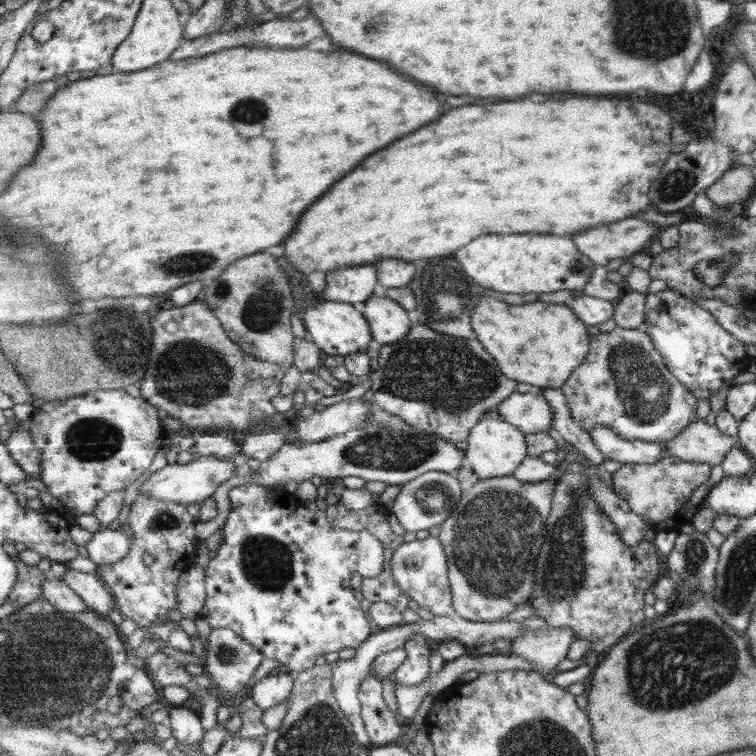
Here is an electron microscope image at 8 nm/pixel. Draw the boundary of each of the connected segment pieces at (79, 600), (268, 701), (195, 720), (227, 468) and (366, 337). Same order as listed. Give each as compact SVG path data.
M48 578L46 582L43 582L43 591L45 591L45 599L58 610L73 613L89 610L83 598L71 586L67 585L63 578Z
M275 672L253 684L250 697L265 711L287 701L293 688L295 688L293 672Z
M190 707L168 709L173 736L182 748L190 750L205 738L206 730L201 722L199 711Z
M200 456L188 464L175 464L163 468L160 472L151 474L139 488L139 494L157 497L161 500L173 501L178 503L202 504L203 501L215 494L215 490L227 482L229 478L237 475L239 463L232 458L222 460L215 456Z
M323 300L301 312L299 315L306 328L307 336L325 355L340 355L346 358L349 354L367 351L374 335L370 323L362 314L361 307L348 302L331 302Z

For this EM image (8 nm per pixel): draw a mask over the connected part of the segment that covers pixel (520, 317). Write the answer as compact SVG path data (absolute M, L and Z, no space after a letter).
M485 296L472 316L479 340L493 354L503 374L519 383L531 385L533 390L562 388L574 370L588 362L592 336L587 324L566 302L528 300L524 304L513 305Z

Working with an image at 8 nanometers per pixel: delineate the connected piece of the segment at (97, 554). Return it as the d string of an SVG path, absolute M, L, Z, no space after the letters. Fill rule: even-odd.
M101 529L92 534L86 550L92 562L98 565L123 560L131 550L131 541L122 530Z

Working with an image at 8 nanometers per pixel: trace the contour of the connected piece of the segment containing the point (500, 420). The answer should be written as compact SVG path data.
M497 409L483 415L479 424L471 430L467 442L467 462L471 465L473 473L481 479L513 476L519 466L522 466L522 463L530 456L526 434L518 426L507 422Z

